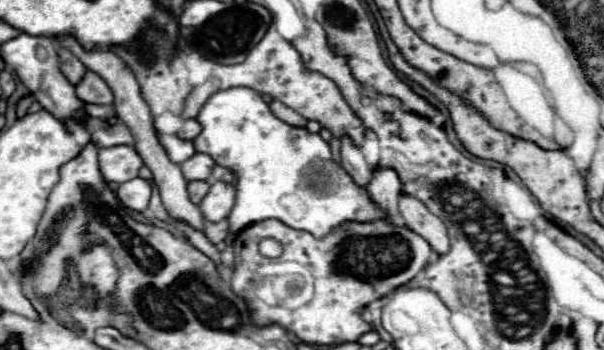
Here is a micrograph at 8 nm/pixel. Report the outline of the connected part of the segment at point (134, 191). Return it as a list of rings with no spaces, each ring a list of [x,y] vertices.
[[[139,177],[119,185],[117,189],[117,197],[119,201],[127,207],[127,209],[133,209],[133,211],[139,211],[143,213],[149,205],[149,197],[151,197],[151,185],[149,181],[143,181]]]

